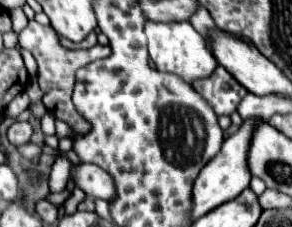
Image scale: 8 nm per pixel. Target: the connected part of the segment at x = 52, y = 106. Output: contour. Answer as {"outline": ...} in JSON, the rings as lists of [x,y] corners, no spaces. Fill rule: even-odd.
{"outline":[[[29,20],[29,24],[23,28],[23,32],[19,32],[19,46],[29,50],[33,54],[33,58],[37,60],[37,66],[39,66],[37,78],[39,78],[39,88],[43,90],[43,104],[47,106],[47,110],[51,110],[59,120],[67,122],[75,134],[79,134],[79,136],[87,134],[87,130],[91,126],[87,126],[87,122],[83,122],[83,116],[79,116],[79,112],[75,110],[75,106],[71,102],[75,70],[79,70],[81,66],[85,66],[93,60],[107,58],[111,54],[111,48],[97,44],[89,50],[69,50],[59,44],[59,38],[51,26],[37,24],[35,20]]]}

